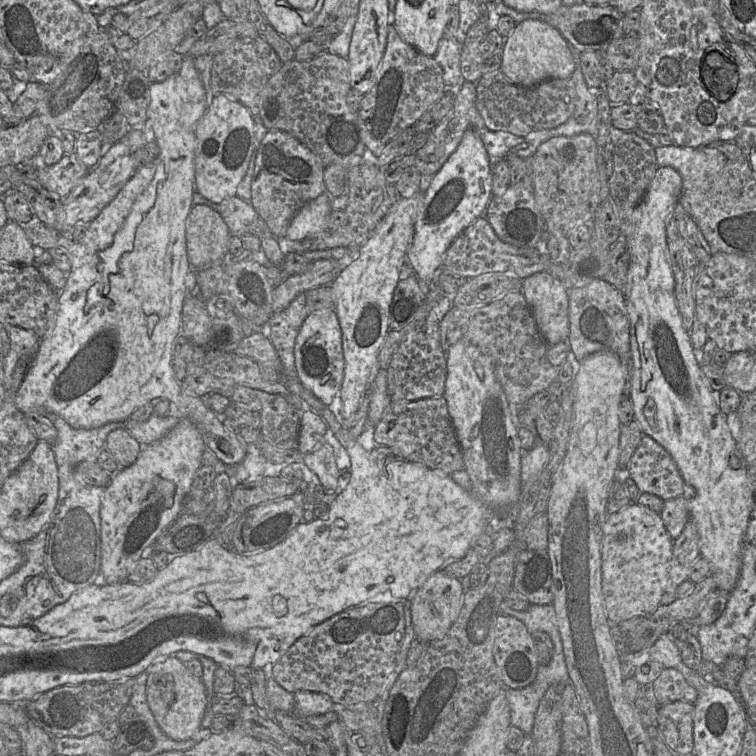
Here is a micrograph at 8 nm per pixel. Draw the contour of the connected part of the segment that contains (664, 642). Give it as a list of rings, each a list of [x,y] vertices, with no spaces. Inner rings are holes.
[[[668,635],[661,636],[653,646],[637,653],[621,654],[620,659],[628,661],[635,667],[634,679],[640,684],[652,684],[653,681],[660,675],[664,669],[673,668],[677,669],[676,666],[682,663],[679,649],[675,642]],[[646,664],[649,666],[650,671],[648,674],[643,673],[642,666]]]

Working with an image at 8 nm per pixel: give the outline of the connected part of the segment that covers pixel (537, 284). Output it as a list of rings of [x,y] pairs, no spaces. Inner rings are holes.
[[[538,272],[522,280],[521,292],[532,310],[543,340],[549,346],[568,342],[569,290],[551,273]]]

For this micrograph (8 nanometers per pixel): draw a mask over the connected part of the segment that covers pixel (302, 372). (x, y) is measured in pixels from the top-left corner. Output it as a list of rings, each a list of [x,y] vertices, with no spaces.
[[[335,308],[309,313],[296,338],[294,355],[297,379],[325,405],[330,405],[340,392],[345,370],[342,330]]]

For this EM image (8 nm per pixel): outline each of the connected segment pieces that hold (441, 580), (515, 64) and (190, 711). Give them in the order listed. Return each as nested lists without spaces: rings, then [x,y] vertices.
[[[443,570],[434,572],[415,592],[411,599],[411,620],[416,637],[427,642],[442,639],[457,619],[464,590],[460,579]]]
[[[526,19],[505,38],[500,71],[513,84],[533,87],[548,79],[567,79],[575,71],[575,60],[562,34],[548,22]]]
[[[174,655],[157,659],[150,665],[146,697],[159,726],[171,739],[178,741],[189,739],[202,727],[201,721],[207,706],[205,685]]]

